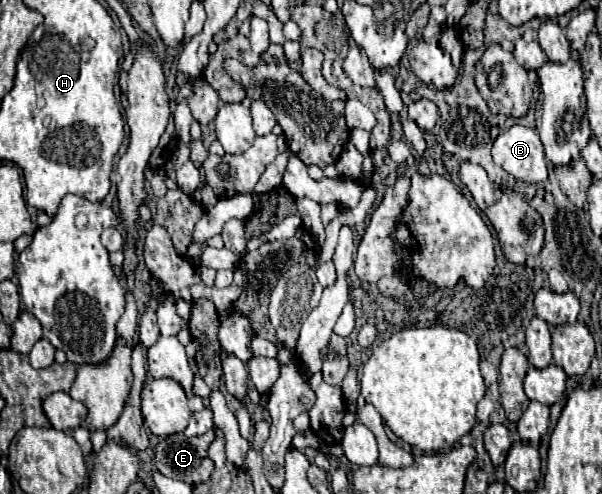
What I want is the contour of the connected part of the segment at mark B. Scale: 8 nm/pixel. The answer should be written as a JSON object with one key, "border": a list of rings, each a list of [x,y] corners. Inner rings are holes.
{"border":[[[511,126],[493,142],[493,160],[517,180],[547,180],[547,160],[537,130],[527,126]]]}

